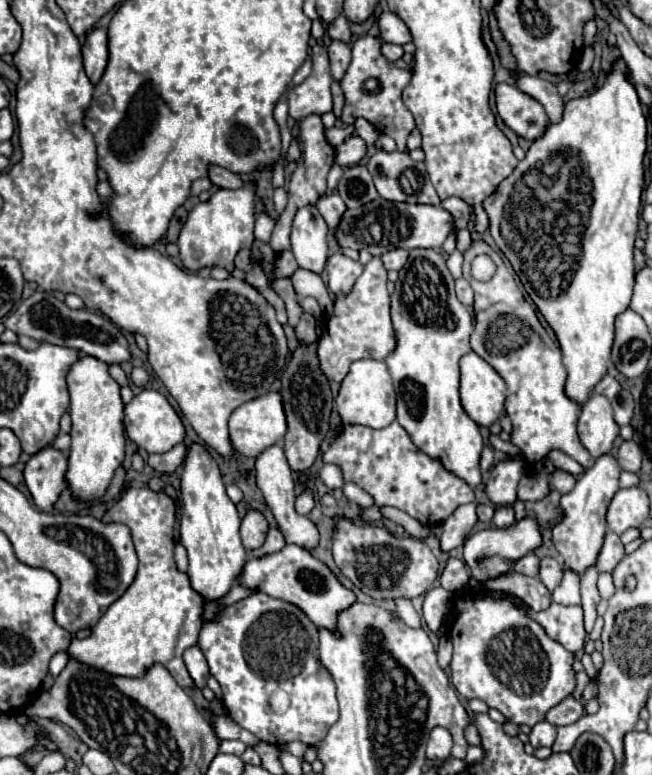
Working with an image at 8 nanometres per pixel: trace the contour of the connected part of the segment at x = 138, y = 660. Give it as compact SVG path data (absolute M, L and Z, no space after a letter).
M134 487L128 489L102 517L104 523L124 523L130 527L140 559L136 579L126 593L108 607L96 627L92 627L90 637L72 639L68 655L78 663L120 677L144 677L154 663L162 663L176 683L190 691L196 685L188 675L182 653L198 641L206 601L192 589L188 573L180 573L174 561L174 501L164 493L154 493L150 487L140 489L142 491Z

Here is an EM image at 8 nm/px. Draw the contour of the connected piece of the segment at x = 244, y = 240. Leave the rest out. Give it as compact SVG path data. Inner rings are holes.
M246 183L240 189L218 189L208 203L198 203L180 231L178 249L180 261L186 269L198 271L202 267L224 267L234 278L245 280L246 274L234 267L234 257L240 249L250 249L254 243L254 217L256 217L256 183Z

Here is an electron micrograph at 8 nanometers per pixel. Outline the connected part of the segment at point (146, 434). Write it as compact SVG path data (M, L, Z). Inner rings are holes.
M144 389L124 407L126 435L146 453L166 453L184 439L184 425L168 399L154 389Z

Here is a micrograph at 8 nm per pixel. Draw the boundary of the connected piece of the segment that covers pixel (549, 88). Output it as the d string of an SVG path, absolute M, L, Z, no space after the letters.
M522 73L522 75L518 75L516 85L518 85L520 91L528 93L530 97L538 99L544 105L544 109L546 109L546 113L548 113L548 117L550 117L552 123L558 123L560 121L564 103L562 103L562 97L558 95L554 83L544 81L540 77L530 77L530 75L524 75Z

